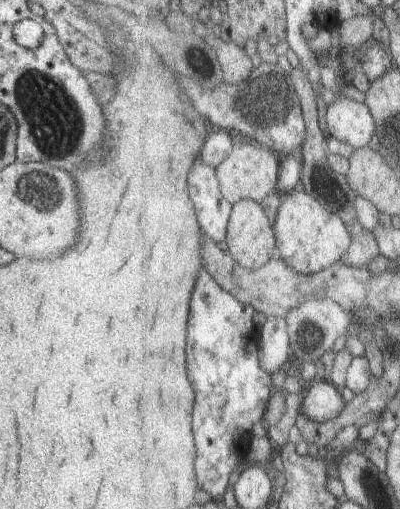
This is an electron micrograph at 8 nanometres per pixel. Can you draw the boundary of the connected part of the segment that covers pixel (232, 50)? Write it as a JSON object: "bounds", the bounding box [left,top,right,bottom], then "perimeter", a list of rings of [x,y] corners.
{"bounds":[217,41,256,84],"perimeter":[[[220,41],[217,43],[220,62],[224,69],[224,81],[229,84],[246,82],[256,70],[255,61],[241,45]]]}

